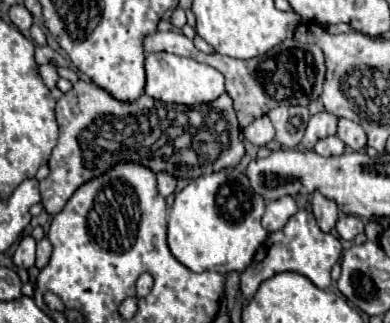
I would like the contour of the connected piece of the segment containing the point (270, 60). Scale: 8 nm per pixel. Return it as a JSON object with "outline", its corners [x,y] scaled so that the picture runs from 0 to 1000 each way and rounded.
{"outline":[[[395,99],[369,111],[369,155],[374,161],[441,161],[451,173],[482,173],[503,192],[533,198],[574,229],[579,241],[579,285],[595,297],[615,396],[631,396],[646,372],[687,353],[708,328],[749,328],[774,322],[790,328],[800,310],[810,310],[826,291],[826,254],[831,254],[831,167],[805,136],[774,136],[754,118],[728,124],[708,149],[687,155],[687,167],[672,167],[667,180],[646,186],[605,186],[590,173],[549,167],[533,173],[492,136],[492,124],[472,118],[462,99]]]}

